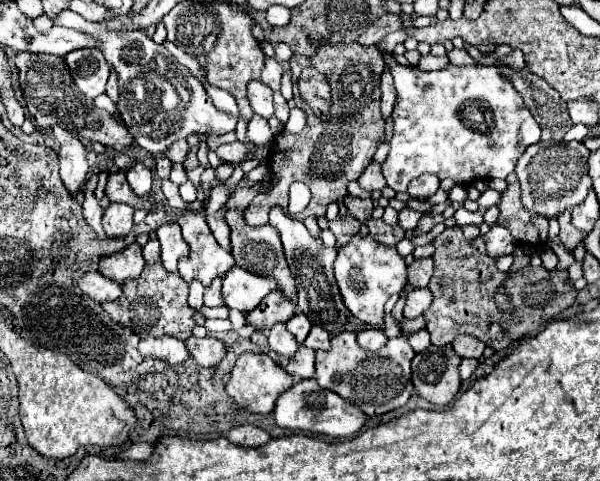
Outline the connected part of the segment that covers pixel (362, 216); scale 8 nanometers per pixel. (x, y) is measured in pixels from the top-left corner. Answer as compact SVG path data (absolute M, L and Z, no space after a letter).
M348 195L344 199L344 205L348 207L348 211L356 219L360 219L360 223L366 223L370 219L370 215L372 215L372 199L358 199L358 197Z

